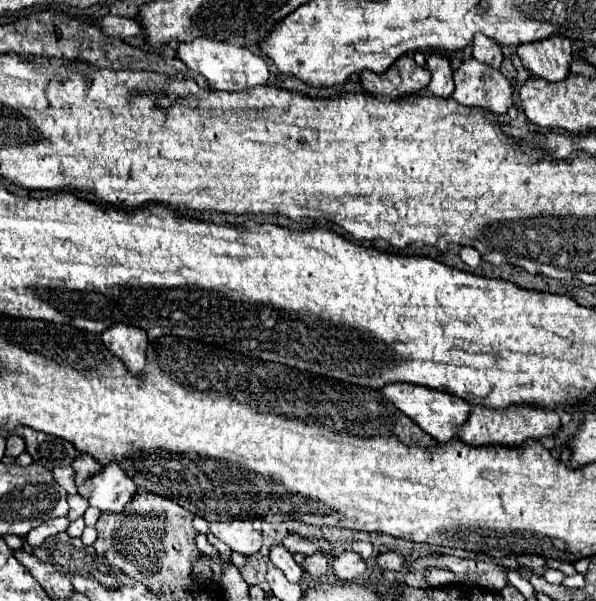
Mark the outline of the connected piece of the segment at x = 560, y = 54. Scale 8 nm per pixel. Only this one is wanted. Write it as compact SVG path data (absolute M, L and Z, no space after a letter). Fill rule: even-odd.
M552 34L550 38L534 44L518 46L518 56L532 76L558 82L568 74L568 66L572 62L572 44L566 36Z

